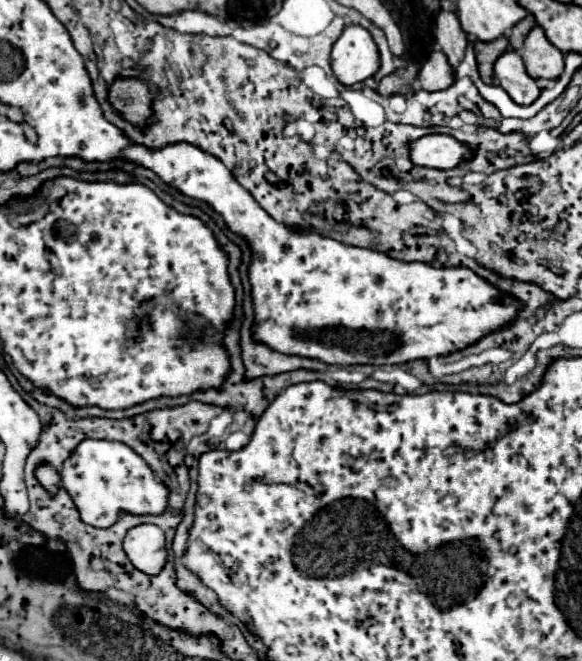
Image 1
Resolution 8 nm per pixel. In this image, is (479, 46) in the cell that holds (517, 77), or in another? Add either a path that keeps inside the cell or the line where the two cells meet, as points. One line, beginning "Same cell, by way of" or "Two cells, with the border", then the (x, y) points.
Two cells, with the border (495, 81), (493, 76), (494, 65), (498, 57), (510, 47)

